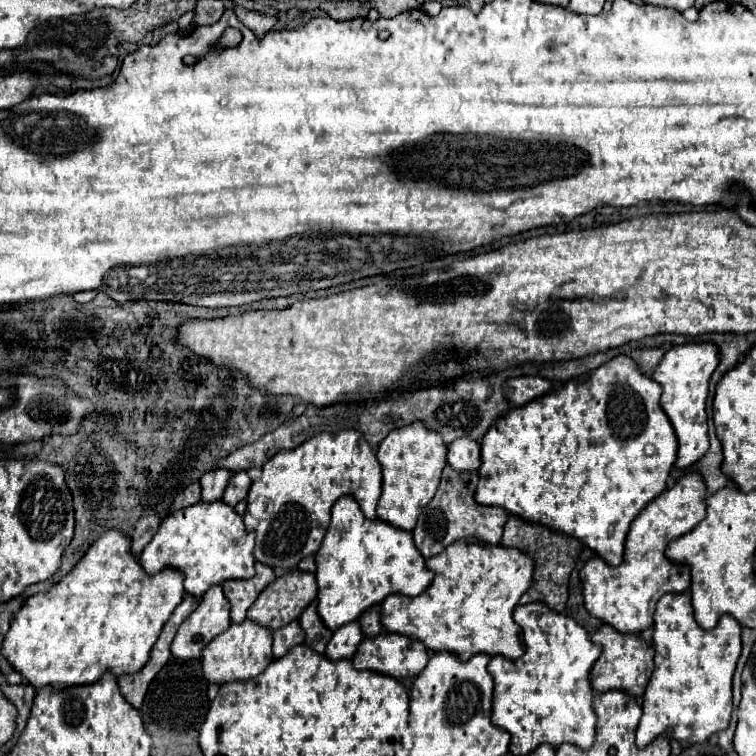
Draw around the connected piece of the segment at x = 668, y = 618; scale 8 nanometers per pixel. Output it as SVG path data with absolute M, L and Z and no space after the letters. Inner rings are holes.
M688 593L664 595L654 613L654 649L656 649L656 669L646 685L642 699L642 717L636 729L636 745L642 749L650 745L656 737L664 735L680 743L704 743L710 735L724 731L732 715L732 675L736 661L740 657L740 625L732 615L724 615L714 631L704 631L698 627Z

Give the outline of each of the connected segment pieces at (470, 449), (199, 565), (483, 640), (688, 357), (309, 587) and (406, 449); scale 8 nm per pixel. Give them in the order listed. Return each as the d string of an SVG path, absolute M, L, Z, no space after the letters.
M460 437L448 445L448 465L456 471L480 469L480 445L470 437Z
M222 501L214 503L196 503L188 509L180 509L176 513L170 513L158 527L152 541L144 547L140 553L140 565L146 573L154 575L164 569L176 569L184 575L184 589L188 595L200 599L212 585L222 585L228 579L250 579L254 575L254 557L252 557L252 545L254 537L244 529L242 517Z
M456 541L456 545L448 545L444 553L426 559L426 567L434 573L430 587L418 597L404 595L388 595L380 605L382 625L388 633L400 633L410 639L424 643L428 651L454 653L460 661L468 661L478 653L486 653L490 657L502 655L508 659L516 659L524 655L522 645L522 629L514 623L512 613L528 585L532 585L532 557L520 553L518 549L504 549L502 545L484 545L478 541Z
M684 343L674 345L658 363L652 373L652 379L660 383L662 397L660 405L666 417L670 419L674 433L678 437L678 469L692 467L698 459L704 457L708 451L708 425L706 425L706 397L708 397L708 383L710 377L720 361L716 347L712 343Z
M292 569L288 571L286 575L278 577L272 585L268 585L260 595L258 599L250 605L246 617L262 627L268 627L270 631L276 631L292 621L296 621L300 617L300 613L316 599L316 581L314 581L314 575L312 573L302 573L298 569Z
M420 421L402 429L394 429L378 447L378 461L382 465L382 497L378 501L378 519L398 529L412 531L420 511L434 497L442 469L446 467L446 445L436 431L426 431Z

